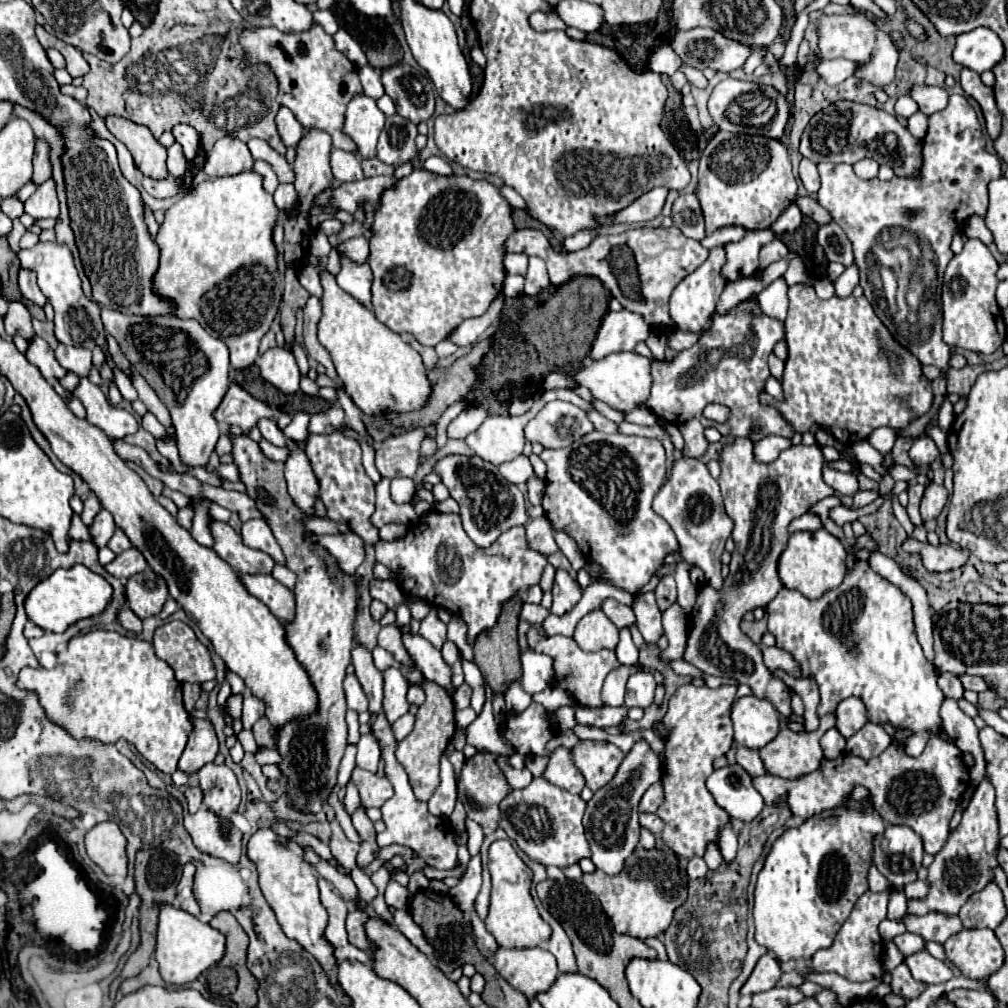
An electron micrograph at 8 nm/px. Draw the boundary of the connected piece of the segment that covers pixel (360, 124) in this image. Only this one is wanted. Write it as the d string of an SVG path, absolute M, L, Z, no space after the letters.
M355 96L347 104L343 132L355 142L359 158L363 160L375 158L375 146L383 130L383 124L385 124L385 114L377 108L373 98Z

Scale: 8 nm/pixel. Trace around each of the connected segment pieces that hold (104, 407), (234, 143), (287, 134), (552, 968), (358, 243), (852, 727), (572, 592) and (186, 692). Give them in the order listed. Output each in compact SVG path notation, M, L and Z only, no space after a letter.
M81 378L81 382L73 390L73 396L83 402L87 410L87 422L99 426L109 438L123 438L127 434L137 432L139 424L135 424L133 414L123 408L109 406L101 388L89 378Z
M225 136L215 142L213 150L207 154L205 174L209 178L223 178L247 172L253 168L253 158L245 142Z
M281 106L277 112L277 132L285 146L295 146L301 140L305 128L297 122L297 118L293 116L293 112L289 108Z
M503 948L489 956L491 966L527 998L545 992L557 978L557 960L545 948Z
M357 236L357 238L351 238L349 242L345 242L345 246L341 246L339 250L345 252L355 262L365 262L369 256L369 240L365 236Z
M845 698L837 710L835 710L835 716L837 716L837 730L841 732L841 736L849 738L853 736L855 732L859 732L867 722L867 712L865 712L865 704L861 698Z
M557 568L555 572L555 582L553 582L553 606L551 612L553 614L565 614L567 610L571 610L579 598L581 598L581 588L577 584L577 580L565 572L563 568Z
M183 684L183 702L187 710L195 708L199 694L201 694L201 684Z

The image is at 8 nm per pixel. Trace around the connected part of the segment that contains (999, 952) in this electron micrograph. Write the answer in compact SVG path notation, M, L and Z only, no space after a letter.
M963 928L943 948L947 960L967 978L989 978L1003 964L1003 948L989 928Z

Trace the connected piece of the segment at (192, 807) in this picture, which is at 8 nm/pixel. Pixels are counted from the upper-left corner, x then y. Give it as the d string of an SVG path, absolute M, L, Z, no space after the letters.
M187 788L185 790L185 798L187 798L187 810L191 812L191 814L195 814L197 810L199 810L199 806L201 806L201 802L203 802L203 792L201 792L201 788Z

